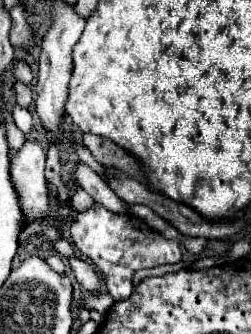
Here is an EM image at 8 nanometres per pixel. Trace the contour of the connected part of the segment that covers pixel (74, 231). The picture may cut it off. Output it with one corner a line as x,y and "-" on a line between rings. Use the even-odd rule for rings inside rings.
95,204
87,212
75,214
71,224
71,242
83,256
87,256
95,264
95,270
105,276
105,284
113,302
119,302
121,298
129,298
133,294
131,278
137,270
163,264
179,264
182,260
177,240
163,238
131,212
117,216
101,204

